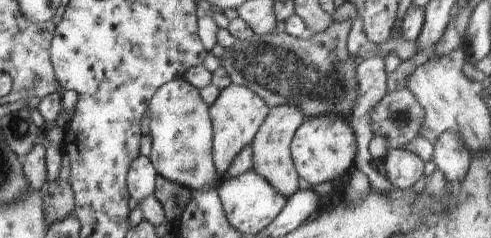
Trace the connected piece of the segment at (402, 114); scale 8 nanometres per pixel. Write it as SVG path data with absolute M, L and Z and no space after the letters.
M407 88L387 92L369 113L371 124L378 128L374 135L383 136L392 149L414 140L424 118L424 109Z

